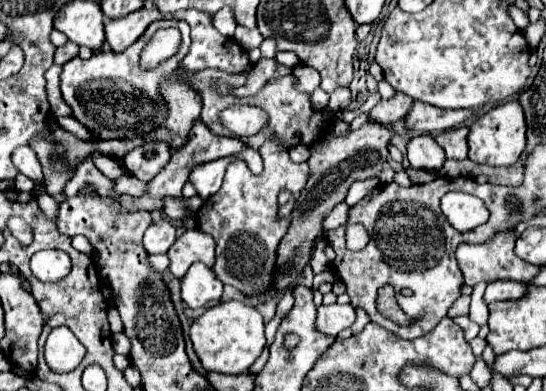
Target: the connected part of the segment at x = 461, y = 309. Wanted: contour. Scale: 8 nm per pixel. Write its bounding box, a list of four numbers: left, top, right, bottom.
[449,296,471,318]

